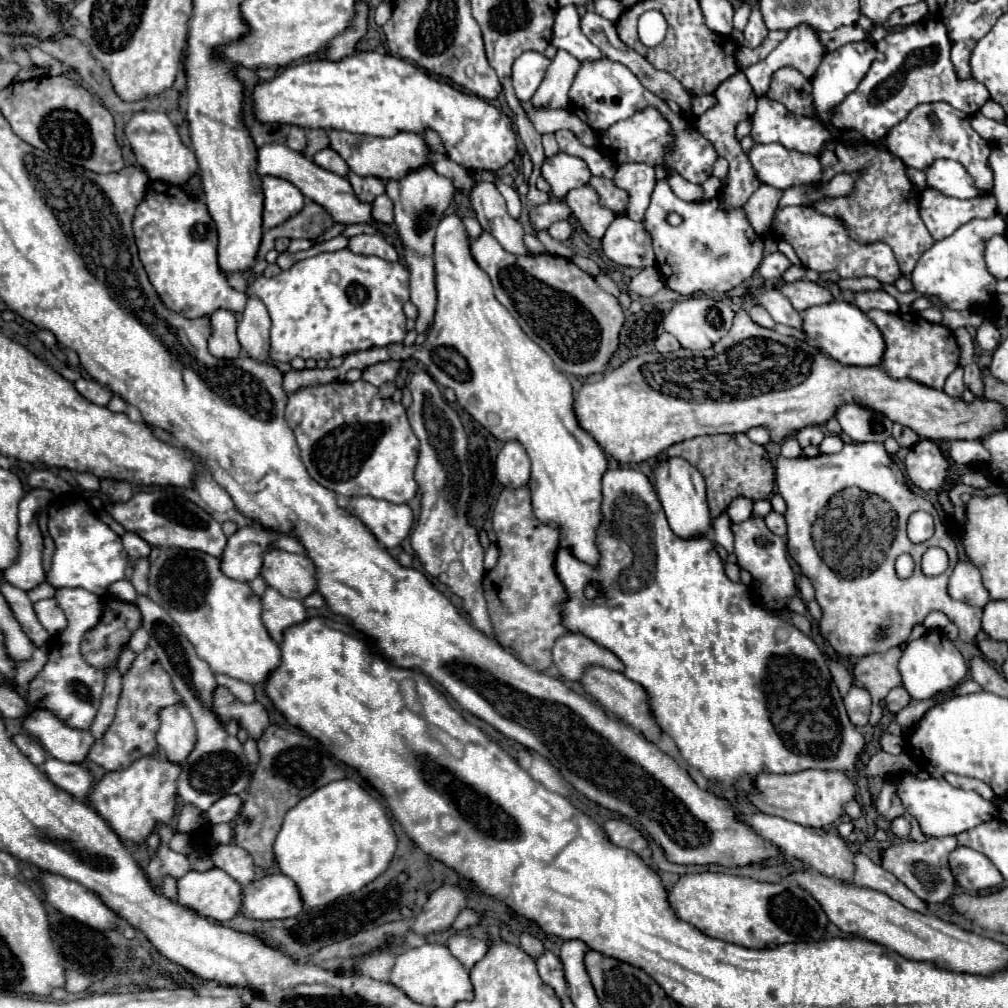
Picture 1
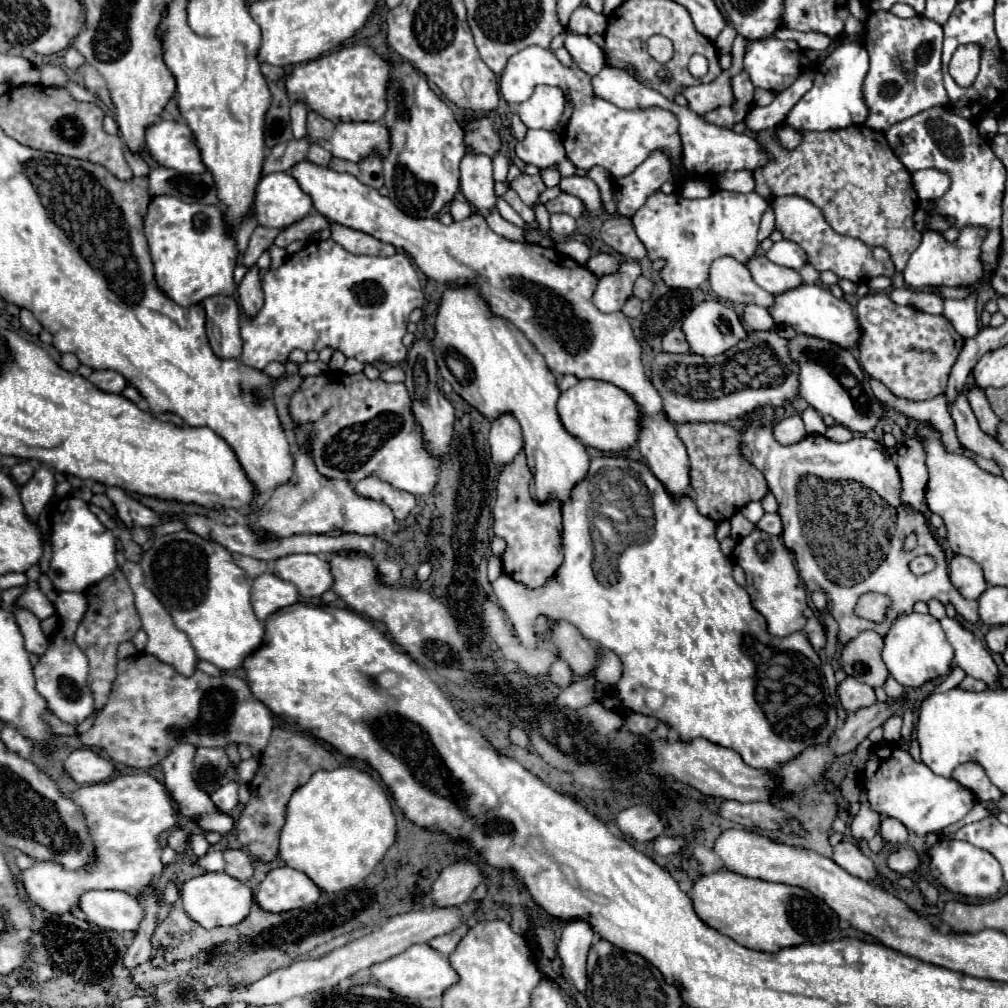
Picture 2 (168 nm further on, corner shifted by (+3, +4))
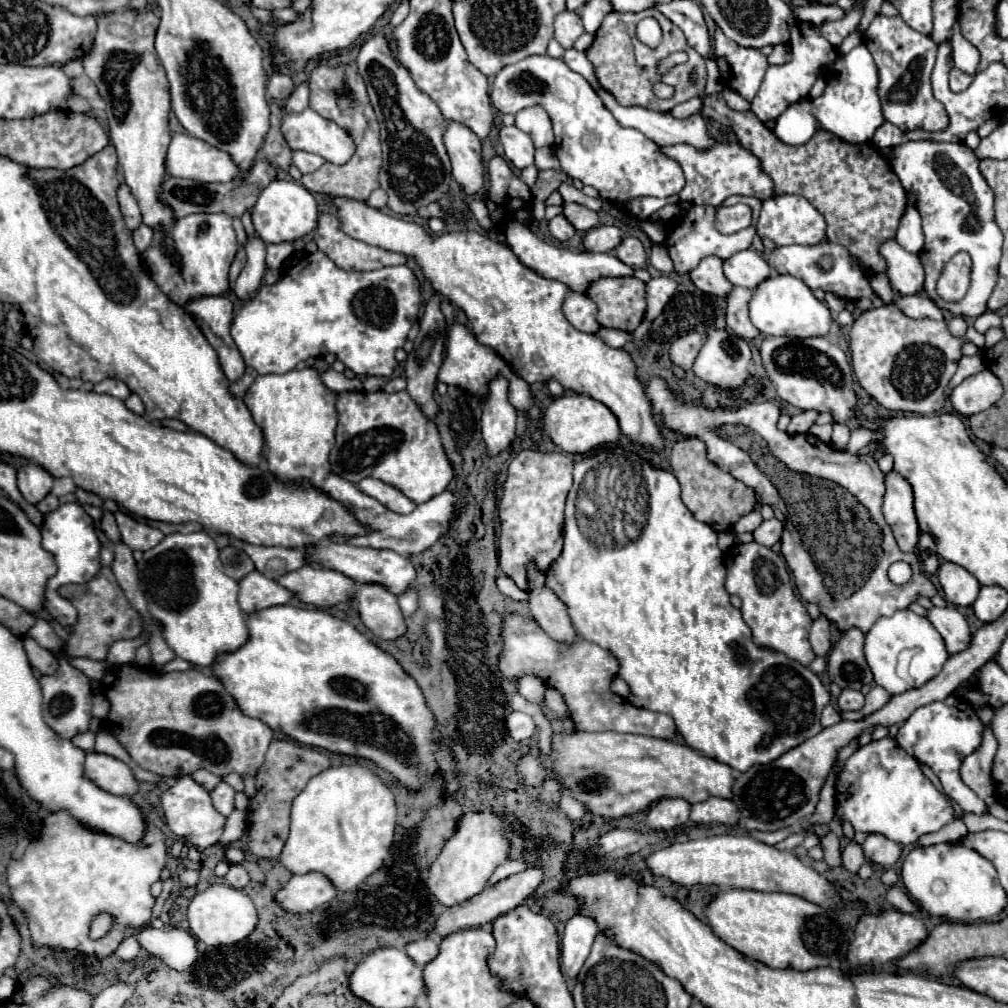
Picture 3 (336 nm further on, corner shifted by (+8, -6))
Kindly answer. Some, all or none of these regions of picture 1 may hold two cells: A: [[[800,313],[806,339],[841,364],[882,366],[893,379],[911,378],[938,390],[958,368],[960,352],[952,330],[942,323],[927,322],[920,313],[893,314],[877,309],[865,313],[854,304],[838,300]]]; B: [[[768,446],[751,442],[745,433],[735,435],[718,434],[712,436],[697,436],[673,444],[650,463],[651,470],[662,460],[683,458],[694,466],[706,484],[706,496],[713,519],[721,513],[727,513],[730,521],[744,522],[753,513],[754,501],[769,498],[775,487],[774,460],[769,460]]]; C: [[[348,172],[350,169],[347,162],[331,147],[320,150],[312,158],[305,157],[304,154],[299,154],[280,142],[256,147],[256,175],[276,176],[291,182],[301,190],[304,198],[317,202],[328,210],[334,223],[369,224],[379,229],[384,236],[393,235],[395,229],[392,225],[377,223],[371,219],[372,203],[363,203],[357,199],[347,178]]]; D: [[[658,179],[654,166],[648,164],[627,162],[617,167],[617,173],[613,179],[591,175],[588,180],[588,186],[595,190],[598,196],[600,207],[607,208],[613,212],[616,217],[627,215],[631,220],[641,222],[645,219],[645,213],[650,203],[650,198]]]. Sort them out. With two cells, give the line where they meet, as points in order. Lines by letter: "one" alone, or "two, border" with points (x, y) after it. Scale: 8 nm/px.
A: two, border (866, 312), (866, 315), (875, 324), (884, 340), (885, 349), (882, 353), (880, 365)
B: two, border (754, 500), (744, 495), (737, 495), (726, 506), (723, 510), (724, 512)
C: two, border (310, 158), (320, 167), (332, 171), (336, 175), (346, 177)
D: two, border (612, 181), (621, 187), (628, 196), (626, 214)

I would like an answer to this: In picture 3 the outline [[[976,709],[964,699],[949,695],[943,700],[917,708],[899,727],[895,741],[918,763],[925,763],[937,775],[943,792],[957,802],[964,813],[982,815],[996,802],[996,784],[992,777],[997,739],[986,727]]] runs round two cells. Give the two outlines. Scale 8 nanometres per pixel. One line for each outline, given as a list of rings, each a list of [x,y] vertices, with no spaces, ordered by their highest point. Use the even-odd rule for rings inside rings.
[[[949,695],[943,700],[917,708],[905,723],[900,725],[894,739],[910,756],[915,757],[918,763],[925,763],[931,768],[941,782],[943,792],[955,800],[964,813],[982,815],[987,812],[986,805],[971,788],[960,781],[961,763],[981,746],[986,729],[975,711],[964,697]]]
[[[988,726],[983,733],[981,746],[964,758],[960,766],[960,781],[971,788],[987,808],[996,802],[996,784],[992,777],[992,766],[997,750],[997,739]]]

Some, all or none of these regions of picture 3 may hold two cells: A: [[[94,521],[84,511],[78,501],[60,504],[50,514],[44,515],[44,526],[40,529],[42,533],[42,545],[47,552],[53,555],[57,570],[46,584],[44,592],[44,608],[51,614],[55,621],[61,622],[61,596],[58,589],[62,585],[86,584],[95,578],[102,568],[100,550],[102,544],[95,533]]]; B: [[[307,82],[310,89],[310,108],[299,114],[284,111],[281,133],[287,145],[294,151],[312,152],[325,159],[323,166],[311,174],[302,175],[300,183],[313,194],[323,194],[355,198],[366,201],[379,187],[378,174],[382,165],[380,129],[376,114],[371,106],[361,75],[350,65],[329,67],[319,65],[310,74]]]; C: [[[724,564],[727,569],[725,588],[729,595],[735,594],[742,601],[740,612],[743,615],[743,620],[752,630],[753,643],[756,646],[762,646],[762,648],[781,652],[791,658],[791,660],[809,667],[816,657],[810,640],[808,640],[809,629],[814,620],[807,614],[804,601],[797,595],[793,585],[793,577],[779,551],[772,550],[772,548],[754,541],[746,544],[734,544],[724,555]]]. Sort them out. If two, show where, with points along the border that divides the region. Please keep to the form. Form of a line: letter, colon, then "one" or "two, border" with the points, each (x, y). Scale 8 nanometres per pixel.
A: one
B: two, border (310, 107), (342, 127), (355, 144), (354, 152), (342, 165), (325, 161)
C: one

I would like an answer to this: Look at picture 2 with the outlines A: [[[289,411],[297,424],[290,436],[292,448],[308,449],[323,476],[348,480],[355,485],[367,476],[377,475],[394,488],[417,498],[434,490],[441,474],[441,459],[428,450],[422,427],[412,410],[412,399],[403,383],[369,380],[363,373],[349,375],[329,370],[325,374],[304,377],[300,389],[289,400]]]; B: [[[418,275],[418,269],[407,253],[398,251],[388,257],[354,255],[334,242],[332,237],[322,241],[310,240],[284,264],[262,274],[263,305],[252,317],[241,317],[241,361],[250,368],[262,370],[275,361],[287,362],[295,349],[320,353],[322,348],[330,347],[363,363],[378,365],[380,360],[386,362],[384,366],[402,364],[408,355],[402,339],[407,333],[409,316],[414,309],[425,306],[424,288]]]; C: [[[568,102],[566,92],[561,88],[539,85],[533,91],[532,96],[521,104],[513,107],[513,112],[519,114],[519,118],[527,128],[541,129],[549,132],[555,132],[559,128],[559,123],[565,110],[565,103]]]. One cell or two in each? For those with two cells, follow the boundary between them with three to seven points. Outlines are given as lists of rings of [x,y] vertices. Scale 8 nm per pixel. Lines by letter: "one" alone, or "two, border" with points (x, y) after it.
A: one
B: one
C: one

